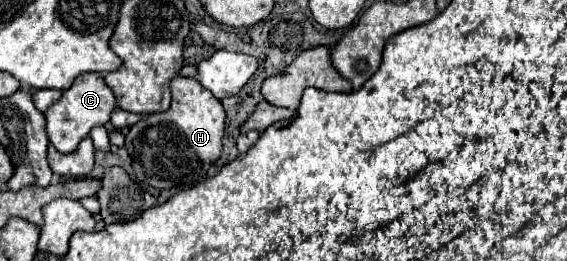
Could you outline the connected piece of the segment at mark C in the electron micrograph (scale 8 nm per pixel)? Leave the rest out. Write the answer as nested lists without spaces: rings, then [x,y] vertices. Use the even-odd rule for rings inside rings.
[[[82,73],[76,77],[72,87],[62,93],[62,99],[54,103],[50,109],[46,109],[46,131],[50,143],[60,151],[60,153],[72,153],[80,141],[90,133],[92,127],[96,125],[106,125],[110,121],[110,115],[116,109],[116,97],[112,89],[106,85],[104,77],[98,73]]]

